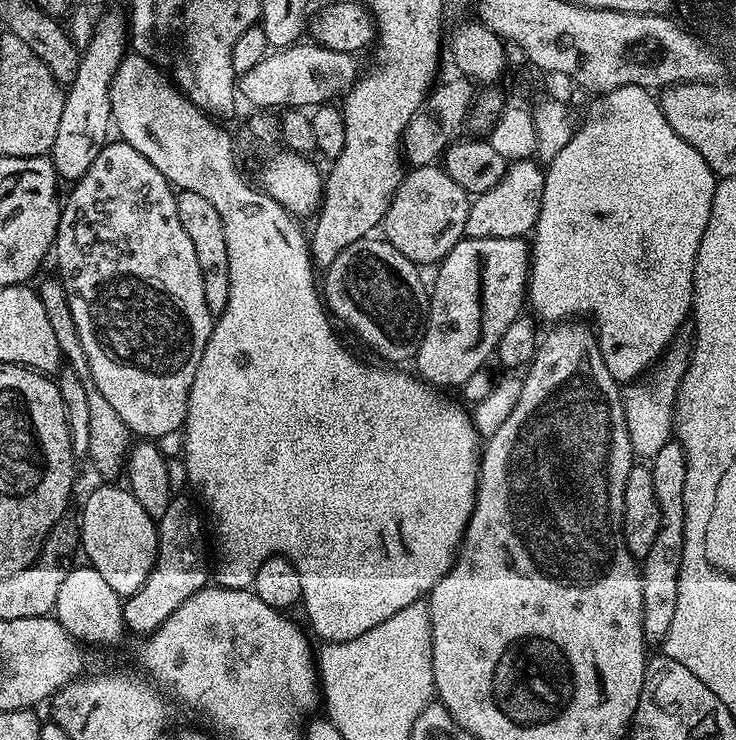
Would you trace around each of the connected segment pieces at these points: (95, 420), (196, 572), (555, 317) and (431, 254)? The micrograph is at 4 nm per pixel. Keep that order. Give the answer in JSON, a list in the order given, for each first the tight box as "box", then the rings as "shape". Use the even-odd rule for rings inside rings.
[{"box":[38,278,134,478],"shape":[[[52,278],[38,288],[42,298],[42,306],[46,306],[46,314],[50,318],[50,327],[54,330],[54,338],[58,338],[58,350],[61,357],[66,361],[67,367],[78,378],[82,378],[86,386],[86,399],[90,406],[90,450],[87,459],[92,460],[92,468],[100,478],[116,478],[116,475],[123,473],[126,468],[128,453],[134,443],[134,437],[128,431],[126,422],[118,418],[114,406],[102,398],[102,390],[90,377],[90,366],[86,362],[86,350],[82,350],[82,338],[78,338],[78,326],[74,326],[74,314],[70,314],[70,302],[66,298],[66,290],[61,286],[59,279]]]},{"box":[123,495,210,633],"shape":[[[177,495],[166,506],[166,514],[158,521],[158,550],[154,570],[150,578],[134,595],[123,601],[124,627],[129,633],[156,632],[198,590],[202,590],[210,580],[210,548],[204,545],[204,524],[196,513],[196,508],[186,497]]]},{"box":[526,84,718,382],"shape":[[[631,84],[597,95],[593,100],[596,101],[589,106],[584,125],[581,128],[579,125],[573,131],[570,142],[566,142],[566,146],[558,150],[558,154],[547,165],[544,173],[542,210],[538,214],[538,222],[530,236],[530,271],[526,300],[530,308],[533,308],[531,311],[541,321],[544,319],[552,320],[548,322],[563,322],[583,317],[585,315],[583,312],[592,312],[591,319],[598,329],[600,353],[610,374],[618,382],[635,382],[664,355],[677,332],[685,327],[689,319],[694,290],[694,262],[698,258],[698,246],[702,246],[702,234],[706,230],[706,222],[710,222],[710,210],[714,202],[718,177],[710,170],[710,166],[706,166],[706,158],[702,158],[702,154],[698,154],[698,150],[694,150],[690,142],[678,138],[678,134],[670,130],[670,122],[666,122],[662,114],[659,99],[649,89]]]},{"box":[383,164,472,266],"shape":[[[427,164],[405,171],[394,198],[384,215],[383,239],[417,266],[439,265],[459,240],[465,239],[466,214],[470,214],[472,200],[443,167]]]}]

